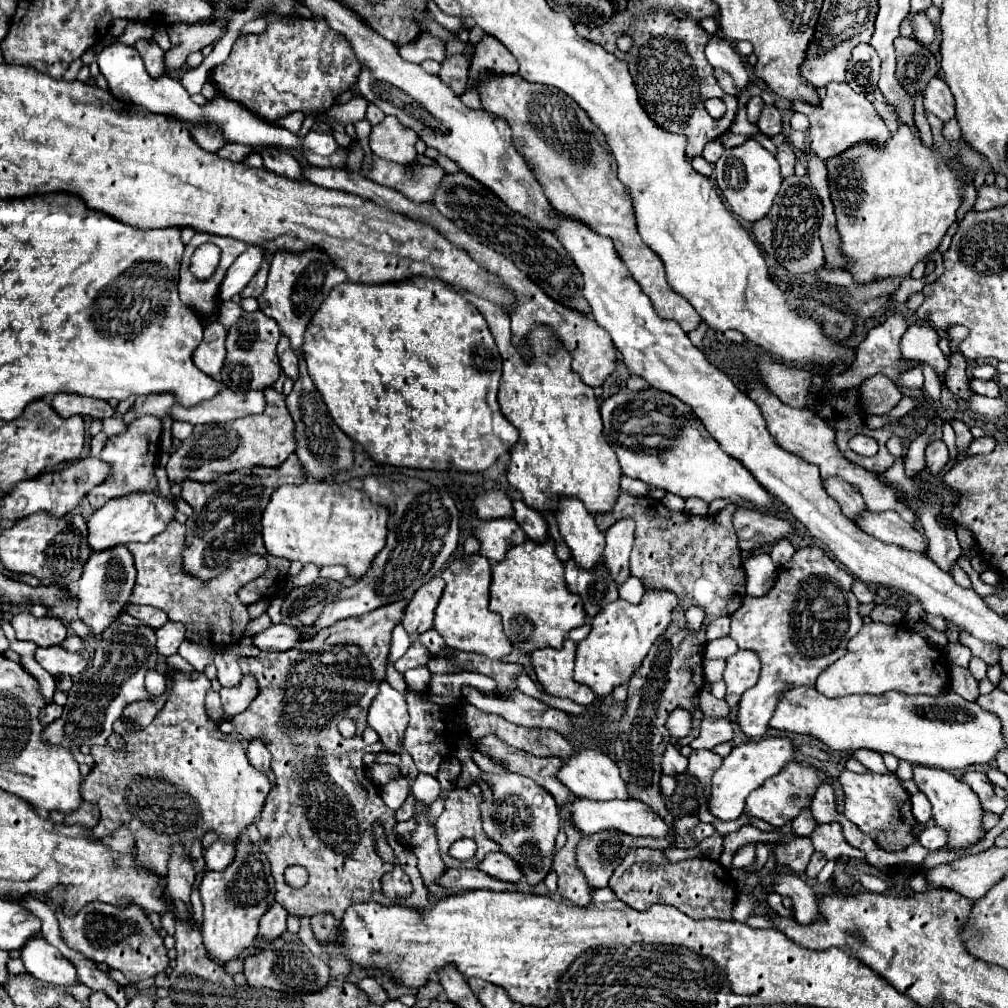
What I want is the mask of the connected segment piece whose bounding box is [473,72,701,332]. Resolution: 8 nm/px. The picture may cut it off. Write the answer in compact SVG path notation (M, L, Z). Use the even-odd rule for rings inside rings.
M479 72L479 76L475 78L475 84L473 84L473 90L479 94L481 106L487 112L493 112L509 122L509 126L513 130L513 146L527 160L531 172L535 172L535 176L537 176L539 184L543 186L543 192L547 196L547 200L551 202L551 206L555 210L563 212L565 216L573 216L573 218L583 220L595 232L609 236L615 244L615 250L619 252L619 256L627 264L631 276L635 276L641 290L651 298L655 312L661 318L669 318L669 320L679 322L685 332L695 330L697 324L701 322L701 316L695 312L695 308L691 308L691 304L687 304L687 300L683 300L683 296L675 294L673 288L669 288L665 272L663 272L663 260L659 260L659 256L655 256L655 252L651 252L651 248L647 248L647 244L643 244L643 240L637 232L637 226L635 226L635 214L631 208L629 194L617 178L615 158L611 156L601 130L587 118L587 114L575 104L575 100L571 100L561 90L555 92L553 88L549 88L545 84L531 84L531 82L523 80L519 74L495 76L495 72Z

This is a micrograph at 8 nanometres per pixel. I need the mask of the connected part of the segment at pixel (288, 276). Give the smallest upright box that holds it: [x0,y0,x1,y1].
[257,248,347,350]

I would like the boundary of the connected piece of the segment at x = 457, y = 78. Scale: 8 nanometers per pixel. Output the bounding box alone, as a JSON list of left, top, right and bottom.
[439,54,471,96]

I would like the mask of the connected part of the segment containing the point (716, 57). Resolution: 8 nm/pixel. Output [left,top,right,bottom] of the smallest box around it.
[705,36,749,97]

